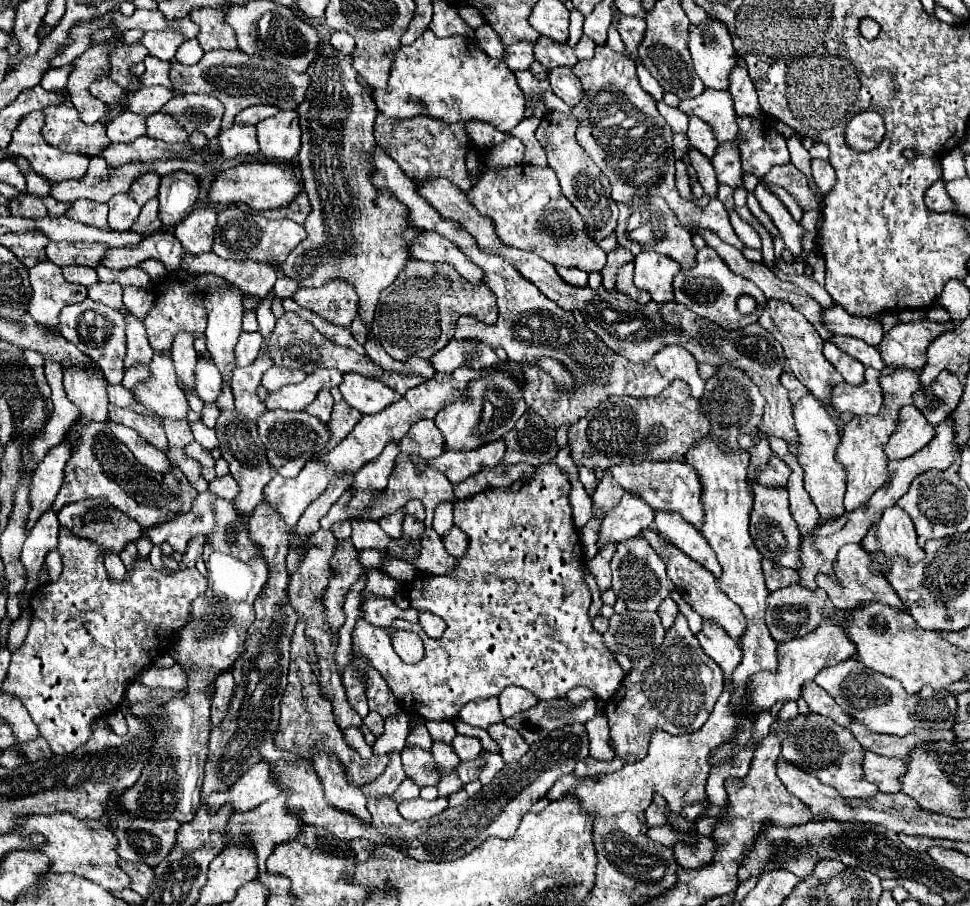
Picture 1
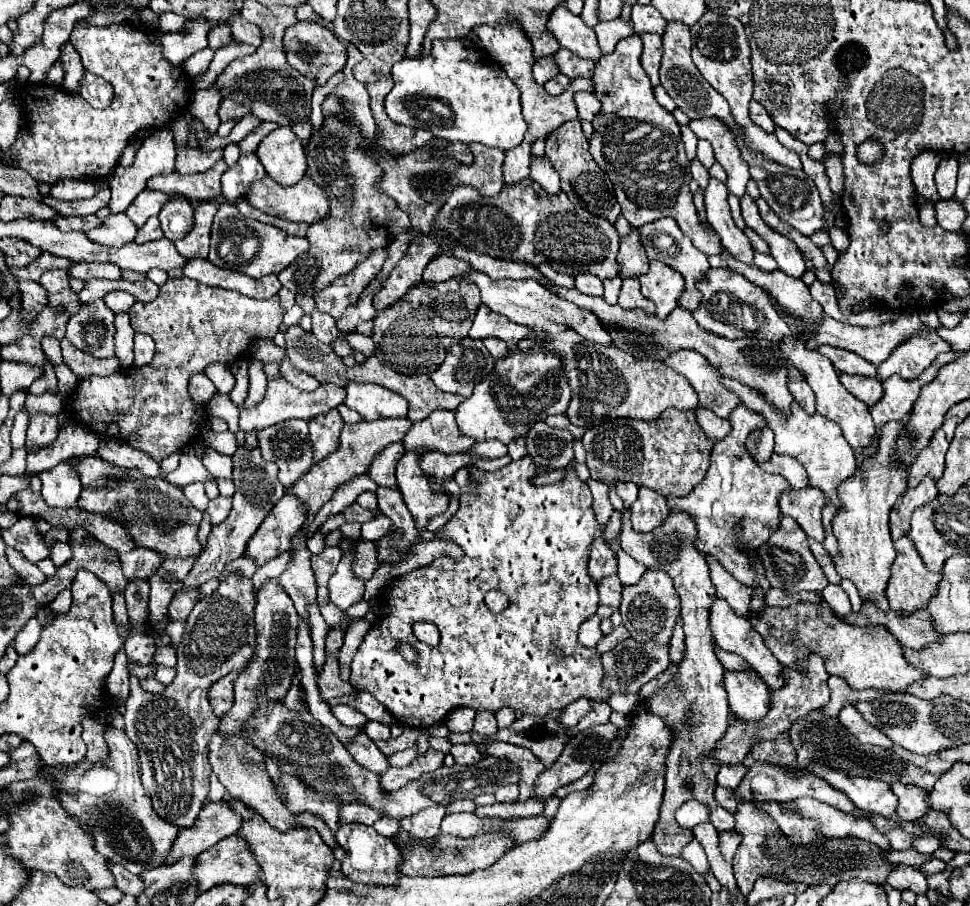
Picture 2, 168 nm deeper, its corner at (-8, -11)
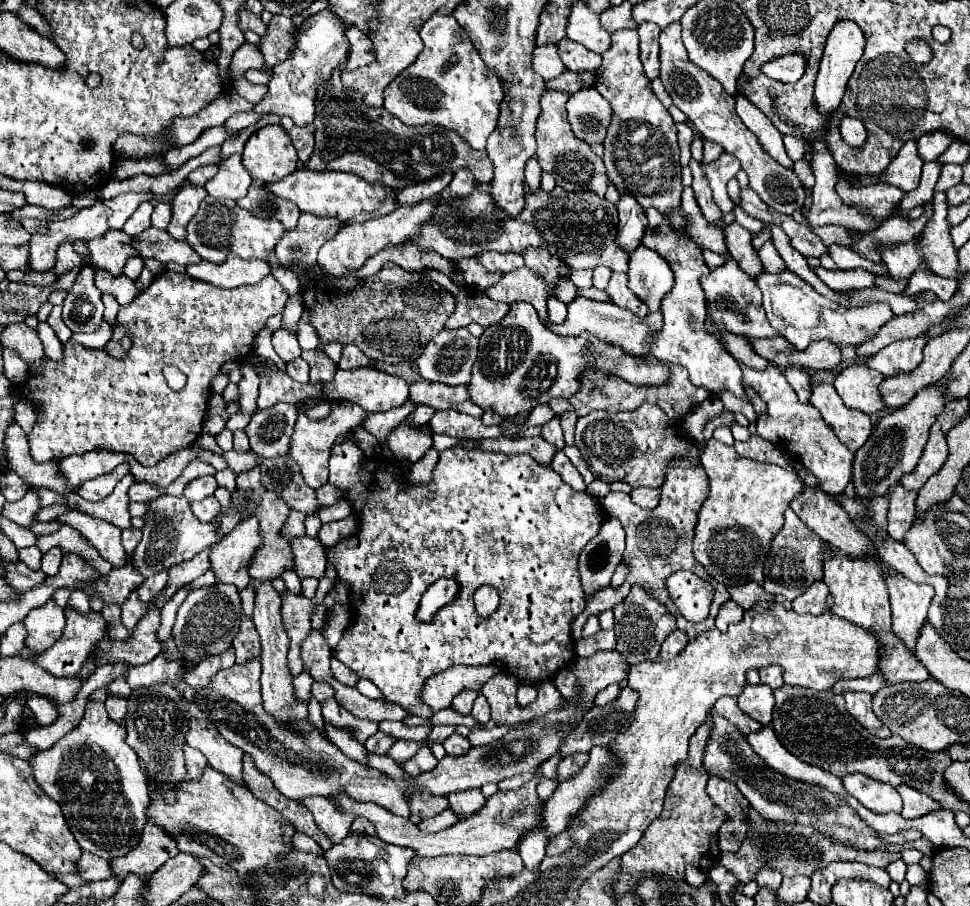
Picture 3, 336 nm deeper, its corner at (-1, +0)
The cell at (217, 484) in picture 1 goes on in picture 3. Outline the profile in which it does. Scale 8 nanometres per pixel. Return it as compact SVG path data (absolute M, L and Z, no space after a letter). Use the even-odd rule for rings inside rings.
M207 497L203 501L193 501L191 509L199 521L213 521L217 517L217 513L221 511L219 501L215 497Z

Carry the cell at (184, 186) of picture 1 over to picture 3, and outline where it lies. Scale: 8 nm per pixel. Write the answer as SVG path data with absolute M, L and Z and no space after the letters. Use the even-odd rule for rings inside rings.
M159 203L151 215L151 225L157 229L167 229L171 221L171 205L169 203Z

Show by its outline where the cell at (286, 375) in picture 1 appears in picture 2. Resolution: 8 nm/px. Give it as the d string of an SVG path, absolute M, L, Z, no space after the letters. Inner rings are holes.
M288 358L282 360L282 364L280 364L280 374L282 374L292 386L296 386L296 388L300 388L300 390L308 390L308 392L310 392L310 390L316 390L316 388L320 386L312 376L296 370L296 368L290 364Z

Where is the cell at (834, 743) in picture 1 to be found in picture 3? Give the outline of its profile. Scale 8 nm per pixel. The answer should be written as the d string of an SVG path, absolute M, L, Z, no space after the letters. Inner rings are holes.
M853 773L845 777L845 791L873 813L901 813L901 795L887 783Z

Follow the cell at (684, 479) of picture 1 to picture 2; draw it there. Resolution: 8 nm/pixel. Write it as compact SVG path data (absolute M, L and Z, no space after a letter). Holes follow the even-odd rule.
M744 404L740 408L734 408L730 420L730 434L722 440L718 440L712 448L712 458L710 458L710 468L704 476L704 480L688 494L688 496L666 496L666 504L670 510L682 510L686 512L694 524L696 524L696 540L694 548L712 554L718 558L718 562L744 586L760 586L764 592L768 592L770 584L764 578L764 568L760 560L756 562L742 552L742 546L736 546L736 540L732 536L734 524L742 524L742 542L748 544L752 550L756 550L760 544L764 544L778 528L780 522L780 508L778 508L778 496L782 490L788 490L790 486L782 476L768 474L752 460L752 456L746 450L746 438L752 428L764 428L767 426L764 416L758 412L752 412Z

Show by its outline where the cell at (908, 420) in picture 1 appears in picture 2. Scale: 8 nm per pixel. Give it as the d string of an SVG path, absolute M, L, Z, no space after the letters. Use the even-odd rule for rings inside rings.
M936 430L928 448L920 452L920 456L914 460L912 468L908 468L908 486L916 486L926 474L932 474L932 478L940 478L944 472L944 454L948 450L948 440L944 436L944 430Z

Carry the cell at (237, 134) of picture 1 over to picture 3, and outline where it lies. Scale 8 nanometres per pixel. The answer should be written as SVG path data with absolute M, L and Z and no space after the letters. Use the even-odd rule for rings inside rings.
M231 155L229 159L219 163L219 173L213 177L205 189L211 197L217 199L241 199L247 193L247 187L251 185L253 177L241 163L241 155Z

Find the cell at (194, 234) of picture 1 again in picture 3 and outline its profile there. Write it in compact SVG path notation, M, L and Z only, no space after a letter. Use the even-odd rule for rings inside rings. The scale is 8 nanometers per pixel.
M185 183L185 187L181 187L173 201L171 201L171 223L167 227L167 231L175 237L175 239L185 239L185 225L191 221L191 217L197 213L199 203L203 201L203 197L207 195L207 191L203 187L193 187L189 183Z

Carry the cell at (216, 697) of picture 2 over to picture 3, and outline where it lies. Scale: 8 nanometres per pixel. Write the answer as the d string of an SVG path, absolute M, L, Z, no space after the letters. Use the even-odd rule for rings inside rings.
M233 647L227 649L225 653L219 653L219 655L209 655L209 657L203 657L201 661L197 661L187 673L185 673L185 683L189 683L191 687L205 687L209 683L209 679L221 671L221 669L227 669L227 667L233 667L235 665L235 653L233 653Z

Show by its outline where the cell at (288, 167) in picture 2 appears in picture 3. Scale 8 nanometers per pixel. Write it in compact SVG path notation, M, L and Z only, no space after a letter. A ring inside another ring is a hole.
M267 125L245 143L243 165L253 179L275 183L297 169L297 153L289 135L279 125Z

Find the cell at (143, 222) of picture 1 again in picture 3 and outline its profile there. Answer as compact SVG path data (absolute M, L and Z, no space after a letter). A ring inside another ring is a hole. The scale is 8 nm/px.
M141 203L137 207L137 211L127 219L127 223L123 225L123 231L137 237L139 233L143 233L145 229L151 227L151 213L153 213L153 205L151 203Z

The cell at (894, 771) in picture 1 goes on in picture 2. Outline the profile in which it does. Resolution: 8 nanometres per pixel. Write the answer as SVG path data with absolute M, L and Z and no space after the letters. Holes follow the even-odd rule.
M890 784L890 788L898 796L896 814L898 814L900 820L918 820L930 810L930 806L924 802L926 792L922 792L920 786Z

